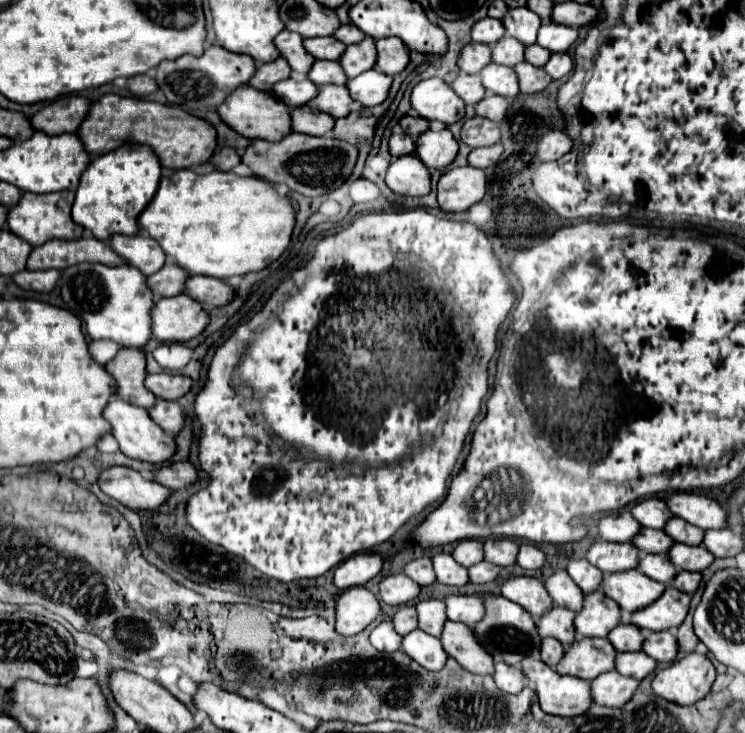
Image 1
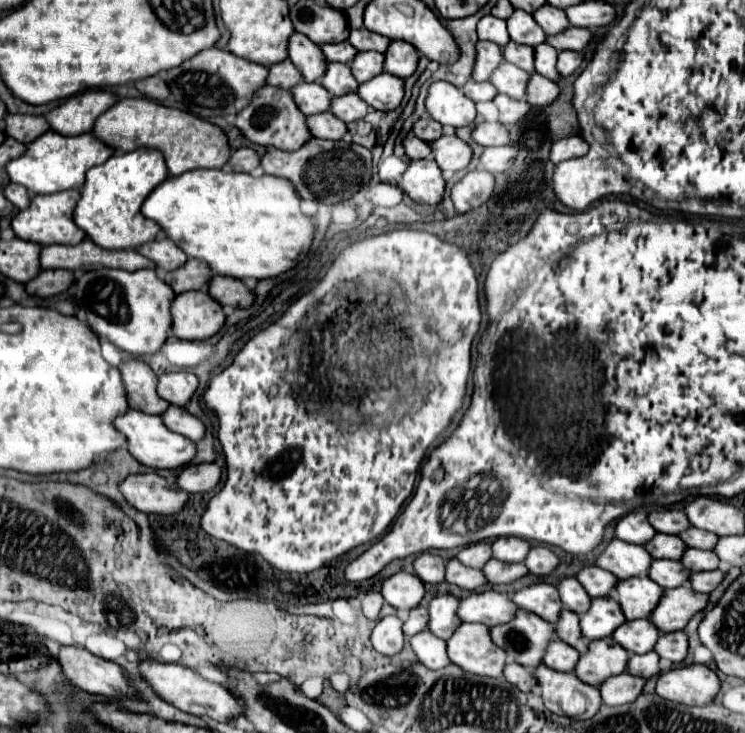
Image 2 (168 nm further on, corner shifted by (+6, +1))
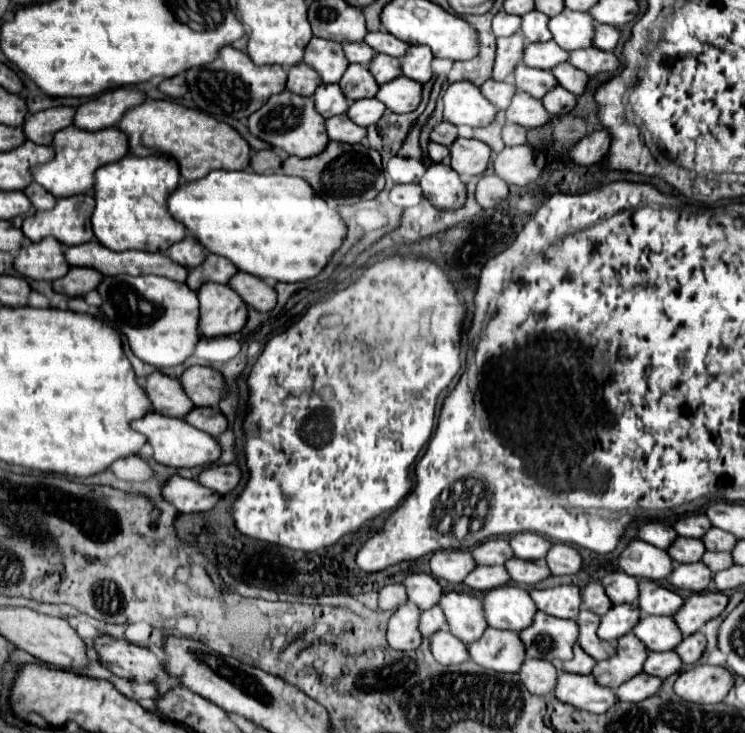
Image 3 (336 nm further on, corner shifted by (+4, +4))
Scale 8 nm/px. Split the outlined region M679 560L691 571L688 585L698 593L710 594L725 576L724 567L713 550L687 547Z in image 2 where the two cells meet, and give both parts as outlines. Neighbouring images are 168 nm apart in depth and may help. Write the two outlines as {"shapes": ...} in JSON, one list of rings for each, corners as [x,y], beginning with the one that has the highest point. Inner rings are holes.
{"shapes":[[[[687,547],[680,557],[680,563],[693,573],[711,571],[721,567],[720,559],[713,550],[702,550]]],[[[724,567],[713,569],[711,571],[691,572],[688,585],[691,590],[702,594],[710,594],[725,576]]]]}

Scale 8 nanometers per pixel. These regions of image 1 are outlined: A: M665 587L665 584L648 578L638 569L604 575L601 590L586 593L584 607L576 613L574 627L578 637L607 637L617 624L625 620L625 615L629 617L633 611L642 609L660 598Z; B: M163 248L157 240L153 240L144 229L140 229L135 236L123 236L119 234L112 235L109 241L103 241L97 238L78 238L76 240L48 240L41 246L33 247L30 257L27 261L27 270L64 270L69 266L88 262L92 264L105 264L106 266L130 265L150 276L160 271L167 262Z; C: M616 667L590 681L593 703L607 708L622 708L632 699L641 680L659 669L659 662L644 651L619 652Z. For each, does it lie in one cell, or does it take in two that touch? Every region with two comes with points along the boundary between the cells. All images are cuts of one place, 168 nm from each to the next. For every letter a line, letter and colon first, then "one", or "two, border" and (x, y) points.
A: two, border (600, 590), (617, 604), (624, 615)
B: two, border (109, 241), (109, 245), (125, 259), (127, 264)
C: two, border (615, 670), (622, 675), (640, 681)

